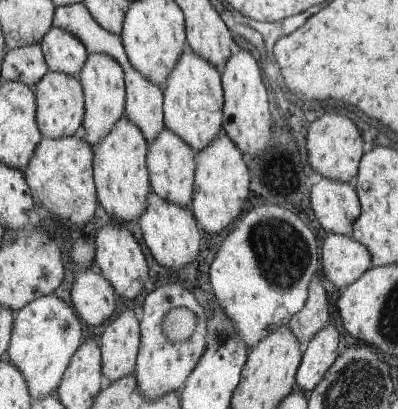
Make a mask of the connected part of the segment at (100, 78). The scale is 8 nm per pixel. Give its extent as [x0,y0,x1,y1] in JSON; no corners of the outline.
[80,52,126,146]

